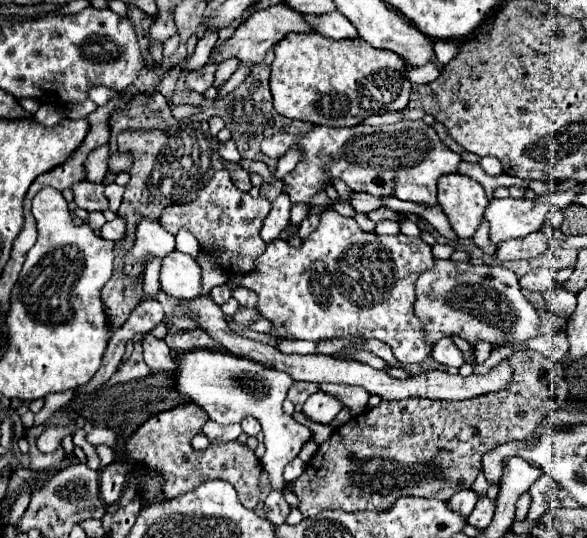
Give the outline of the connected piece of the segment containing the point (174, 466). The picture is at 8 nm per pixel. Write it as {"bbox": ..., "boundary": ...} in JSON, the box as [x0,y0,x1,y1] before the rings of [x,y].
{"bbox":[100,404,262,508],"boundary":[[[184,404],[184,406],[178,406],[178,408],[152,416],[148,422],[144,422],[136,430],[136,434],[132,434],[126,440],[126,452],[124,452],[126,462],[118,460],[100,472],[102,500],[106,504],[114,504],[120,498],[120,494],[124,490],[124,478],[130,472],[130,462],[138,462],[138,464],[146,464],[148,468],[158,470],[166,478],[166,482],[164,482],[166,498],[180,496],[188,490],[198,488],[200,484],[204,484],[208,480],[226,480],[236,488],[240,502],[246,508],[254,508],[258,504],[258,496],[260,496],[260,490],[258,490],[258,478],[262,474],[260,460],[246,444],[240,444],[238,440],[210,442],[210,446],[206,450],[194,450],[192,438],[202,432],[202,426],[206,422],[208,422],[206,412],[202,408],[196,408],[196,404]]]}

